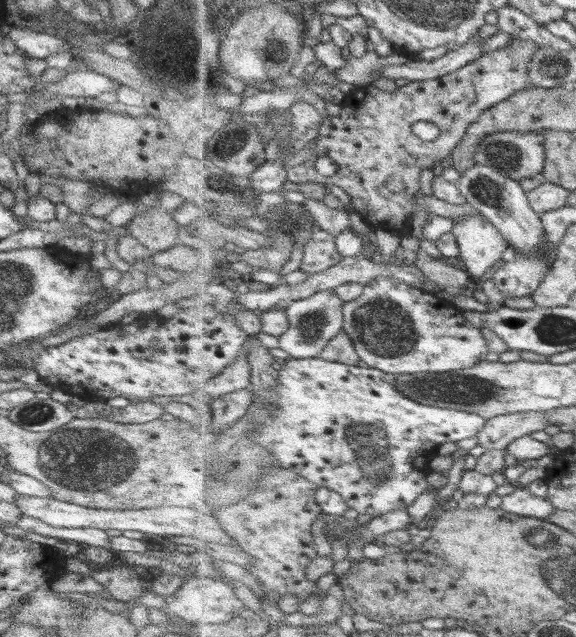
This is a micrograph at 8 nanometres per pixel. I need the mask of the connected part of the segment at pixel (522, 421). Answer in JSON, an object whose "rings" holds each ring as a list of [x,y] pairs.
{"rings":[[[546,411],[502,414],[487,419],[487,424],[476,437],[486,450],[507,450],[517,438],[546,430],[550,424]]]}

